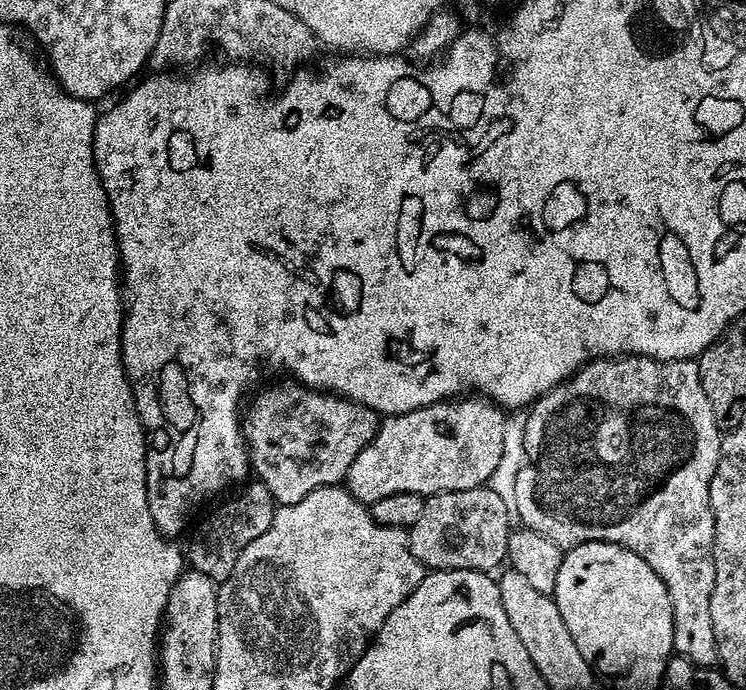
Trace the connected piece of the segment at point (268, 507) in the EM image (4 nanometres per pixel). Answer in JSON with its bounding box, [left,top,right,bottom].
[186,482,274,582]

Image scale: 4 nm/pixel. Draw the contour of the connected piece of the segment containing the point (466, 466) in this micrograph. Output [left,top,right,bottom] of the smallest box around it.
[346,394,505,506]

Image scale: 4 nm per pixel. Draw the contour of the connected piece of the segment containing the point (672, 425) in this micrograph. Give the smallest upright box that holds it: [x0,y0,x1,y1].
[514,356,722,666]

